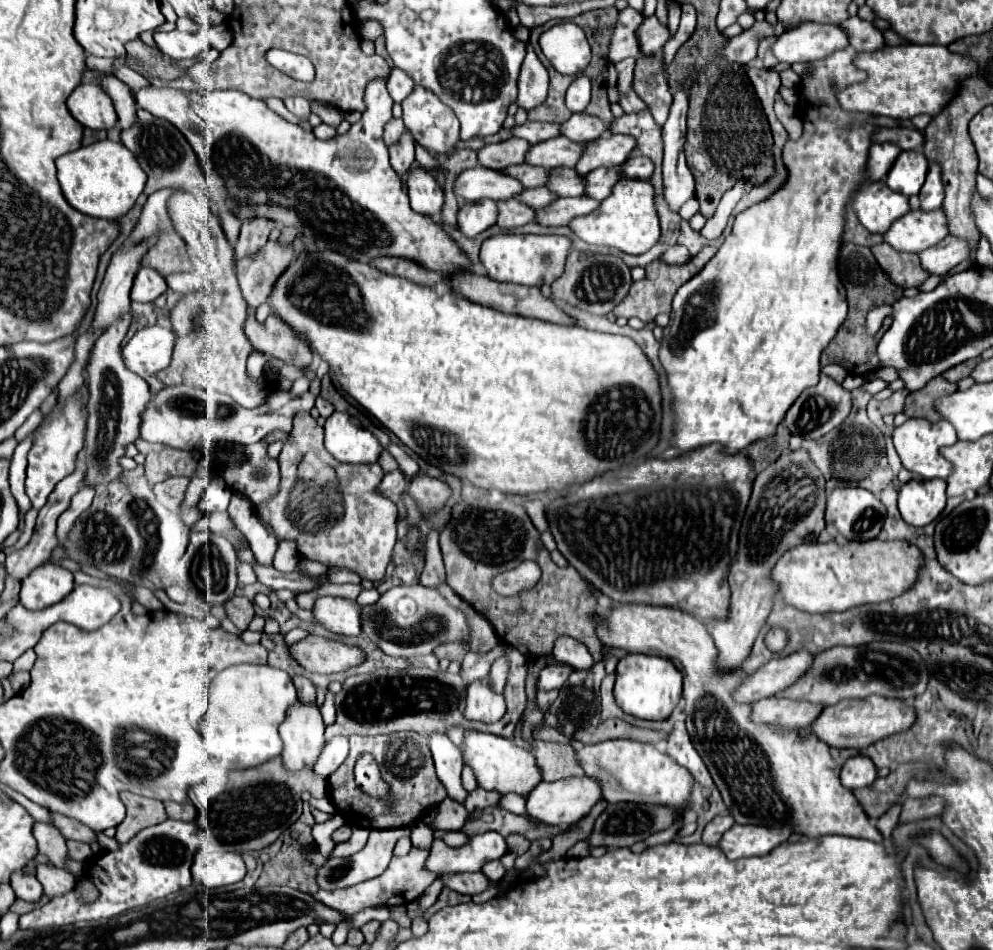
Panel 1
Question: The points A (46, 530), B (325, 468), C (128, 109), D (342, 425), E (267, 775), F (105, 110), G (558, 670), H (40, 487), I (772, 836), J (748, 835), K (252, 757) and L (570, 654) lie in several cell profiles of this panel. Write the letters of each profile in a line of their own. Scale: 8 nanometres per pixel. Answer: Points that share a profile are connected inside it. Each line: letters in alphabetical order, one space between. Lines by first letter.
A
B
C
D
E
F
G
H
I J
K
L

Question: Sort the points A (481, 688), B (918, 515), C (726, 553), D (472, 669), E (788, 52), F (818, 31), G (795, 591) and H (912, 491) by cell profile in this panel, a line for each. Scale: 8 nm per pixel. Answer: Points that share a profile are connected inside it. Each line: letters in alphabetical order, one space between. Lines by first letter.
A
B H
C
D
E F
G

